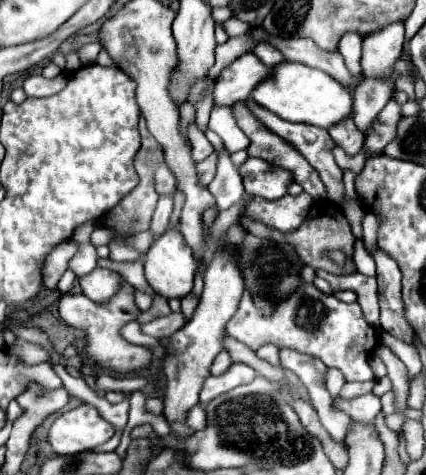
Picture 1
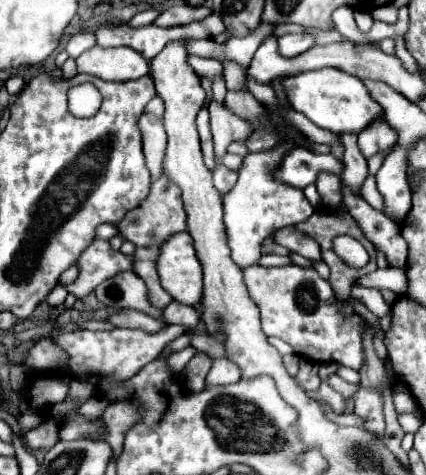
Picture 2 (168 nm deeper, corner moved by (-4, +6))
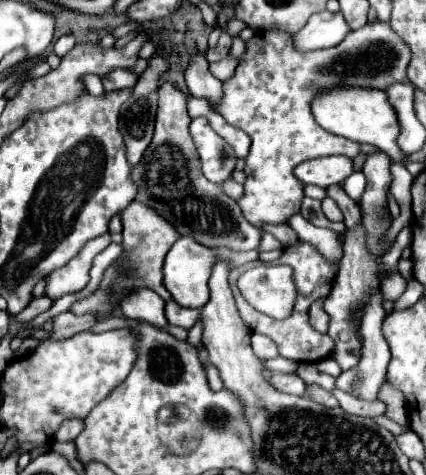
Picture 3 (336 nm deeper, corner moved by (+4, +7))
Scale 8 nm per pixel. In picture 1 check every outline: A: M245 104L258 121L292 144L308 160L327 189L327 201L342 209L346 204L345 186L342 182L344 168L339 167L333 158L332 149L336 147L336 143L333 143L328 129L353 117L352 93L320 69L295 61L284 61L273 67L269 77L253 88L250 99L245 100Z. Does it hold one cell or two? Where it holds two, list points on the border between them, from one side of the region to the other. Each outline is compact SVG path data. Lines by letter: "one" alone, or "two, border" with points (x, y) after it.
A: two, border (250, 99), (281, 118), (292, 122), (310, 123), (327, 131)

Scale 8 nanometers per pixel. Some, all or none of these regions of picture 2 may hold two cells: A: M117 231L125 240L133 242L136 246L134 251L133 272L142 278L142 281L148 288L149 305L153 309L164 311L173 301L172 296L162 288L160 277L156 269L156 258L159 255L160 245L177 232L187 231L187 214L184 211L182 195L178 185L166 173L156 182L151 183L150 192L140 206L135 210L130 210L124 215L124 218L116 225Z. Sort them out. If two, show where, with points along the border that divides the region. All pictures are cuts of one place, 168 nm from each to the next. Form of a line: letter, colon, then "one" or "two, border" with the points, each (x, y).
A: one

